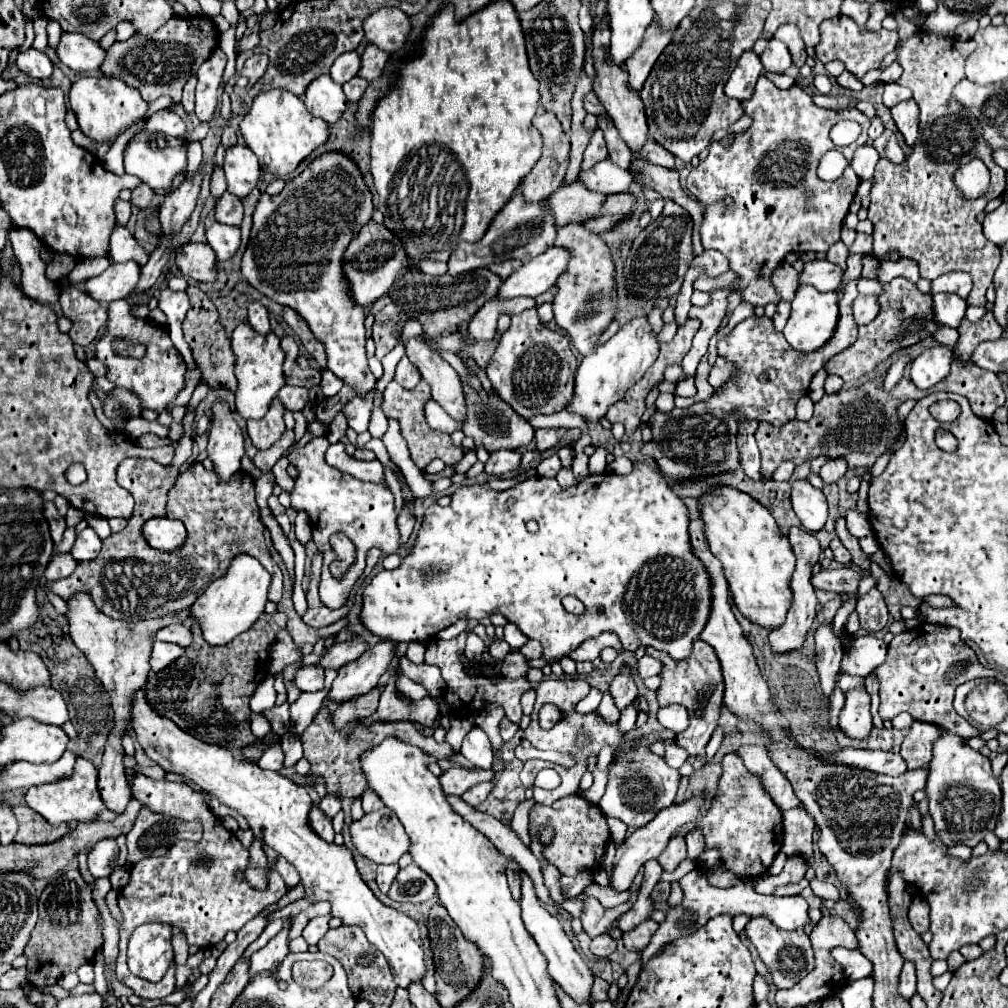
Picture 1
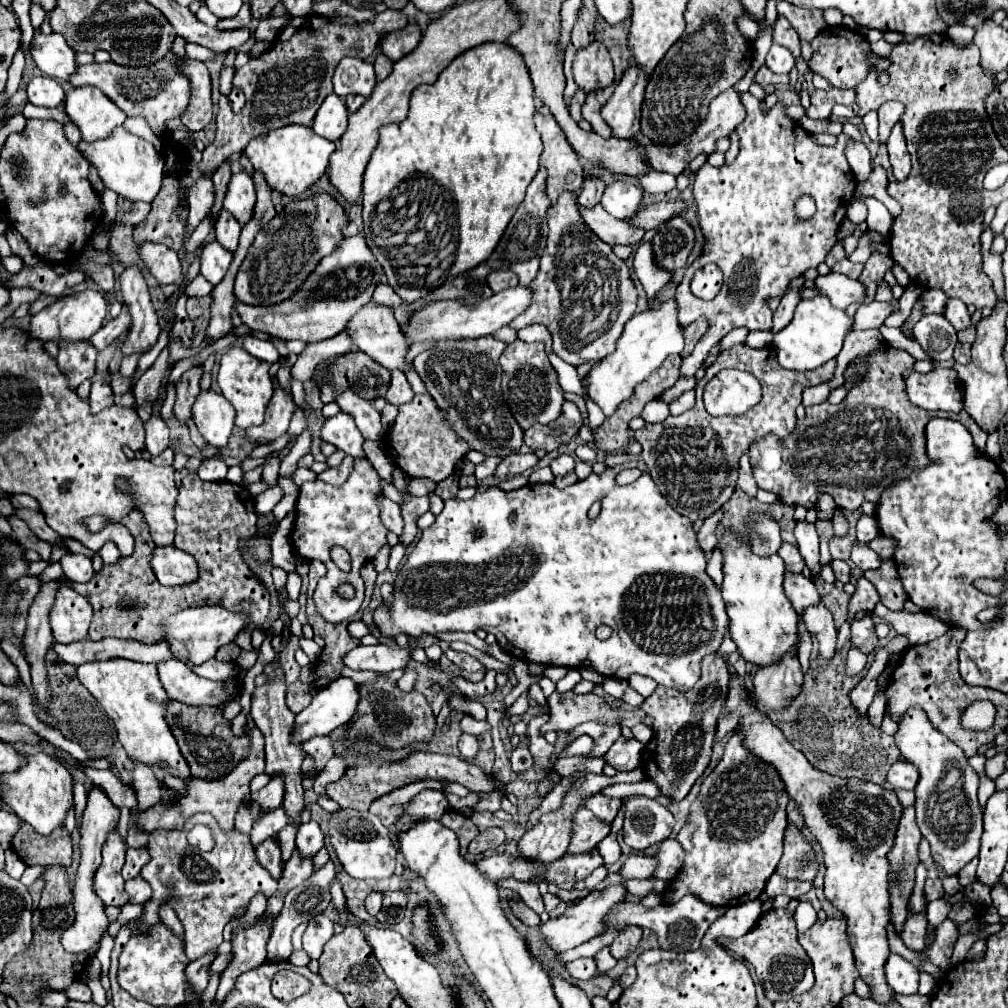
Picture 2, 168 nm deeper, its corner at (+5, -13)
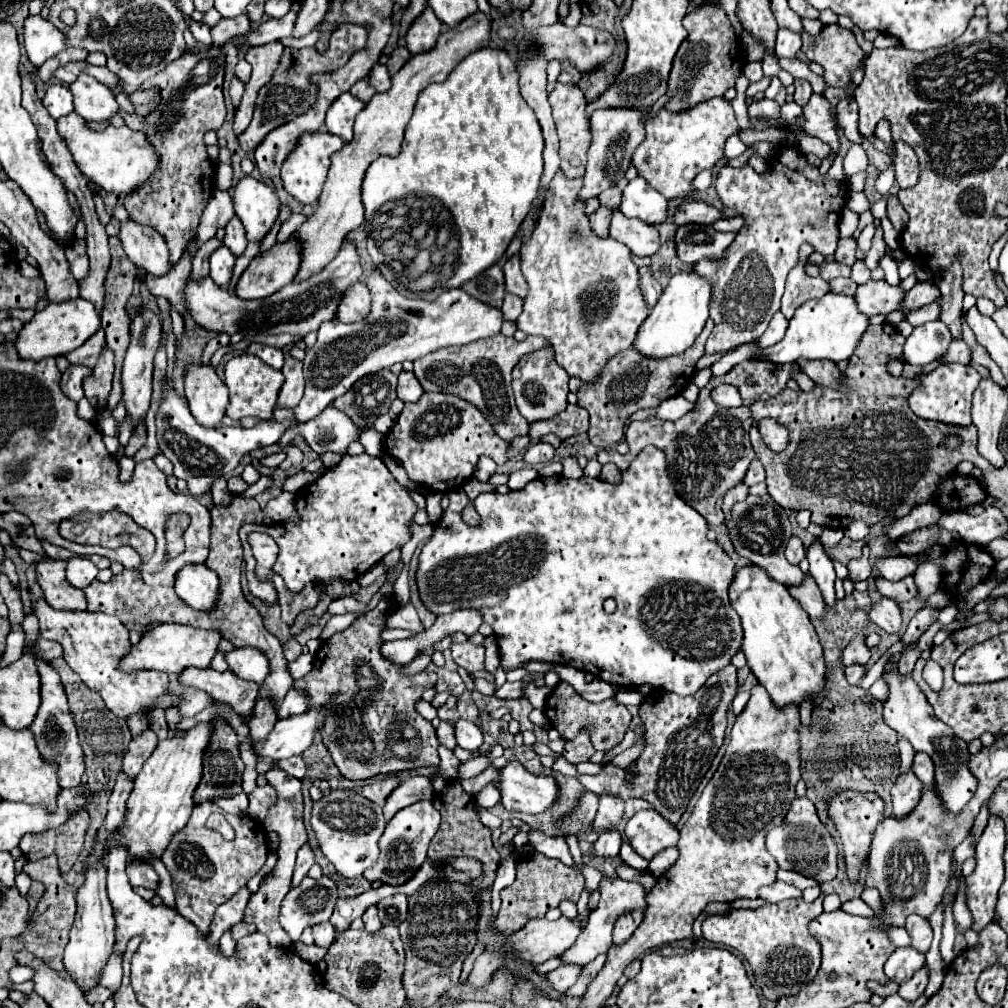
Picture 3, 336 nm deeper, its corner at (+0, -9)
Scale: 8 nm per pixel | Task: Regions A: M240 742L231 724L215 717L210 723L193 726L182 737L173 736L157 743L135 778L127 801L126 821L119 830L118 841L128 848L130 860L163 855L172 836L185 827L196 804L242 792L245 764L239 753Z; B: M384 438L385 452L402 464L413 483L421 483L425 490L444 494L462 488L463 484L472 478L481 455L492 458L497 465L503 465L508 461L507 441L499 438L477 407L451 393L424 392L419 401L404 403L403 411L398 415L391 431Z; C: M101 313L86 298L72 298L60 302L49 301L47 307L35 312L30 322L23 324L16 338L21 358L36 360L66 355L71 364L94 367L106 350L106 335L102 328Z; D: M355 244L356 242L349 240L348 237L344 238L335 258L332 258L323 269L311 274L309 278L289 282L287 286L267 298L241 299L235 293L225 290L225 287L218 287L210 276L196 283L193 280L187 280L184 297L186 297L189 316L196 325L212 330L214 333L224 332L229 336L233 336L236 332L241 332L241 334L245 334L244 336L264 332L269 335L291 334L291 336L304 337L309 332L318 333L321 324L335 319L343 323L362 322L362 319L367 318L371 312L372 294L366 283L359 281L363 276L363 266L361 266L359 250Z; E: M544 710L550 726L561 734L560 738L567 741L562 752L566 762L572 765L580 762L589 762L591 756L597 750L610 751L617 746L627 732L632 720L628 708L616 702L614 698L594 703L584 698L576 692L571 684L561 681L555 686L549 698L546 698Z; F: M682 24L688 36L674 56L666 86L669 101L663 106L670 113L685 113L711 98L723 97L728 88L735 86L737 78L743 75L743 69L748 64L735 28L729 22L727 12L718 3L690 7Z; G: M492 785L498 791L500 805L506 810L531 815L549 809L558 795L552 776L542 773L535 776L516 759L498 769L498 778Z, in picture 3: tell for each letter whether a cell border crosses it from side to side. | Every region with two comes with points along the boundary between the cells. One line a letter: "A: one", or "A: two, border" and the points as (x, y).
A: two, border (210, 723), (208, 743), (203, 748), (200, 780), (193, 791), (193, 800), (196, 803)
B: one
C: two, border (101, 327), (75, 349), (65, 354)
D: two, border (359, 282), (354, 284), (341, 298), (336, 308), (336, 318)
E: two, border (566, 740), (572, 738), (581, 728), (585, 728), (596, 750)
F: one
G: one

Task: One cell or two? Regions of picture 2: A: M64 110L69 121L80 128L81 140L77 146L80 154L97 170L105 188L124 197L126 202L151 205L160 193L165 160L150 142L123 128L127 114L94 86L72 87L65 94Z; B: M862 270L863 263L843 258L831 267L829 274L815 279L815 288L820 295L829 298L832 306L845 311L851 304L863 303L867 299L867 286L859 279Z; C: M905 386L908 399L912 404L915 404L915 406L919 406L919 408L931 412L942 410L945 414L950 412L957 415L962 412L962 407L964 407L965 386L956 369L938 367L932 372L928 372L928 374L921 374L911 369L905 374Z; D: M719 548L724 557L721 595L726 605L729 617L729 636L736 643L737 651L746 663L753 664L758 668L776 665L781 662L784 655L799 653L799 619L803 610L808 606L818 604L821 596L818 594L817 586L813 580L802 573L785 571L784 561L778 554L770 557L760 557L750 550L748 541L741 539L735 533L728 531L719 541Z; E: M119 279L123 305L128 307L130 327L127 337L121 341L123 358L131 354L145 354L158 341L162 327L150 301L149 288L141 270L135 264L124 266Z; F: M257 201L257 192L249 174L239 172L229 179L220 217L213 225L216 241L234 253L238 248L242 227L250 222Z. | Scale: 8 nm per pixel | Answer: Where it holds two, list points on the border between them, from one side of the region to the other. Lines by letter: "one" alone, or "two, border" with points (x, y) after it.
A: two, border (121, 125), (118, 125), (102, 139), (90, 142), (81, 139)
B: two, border (831, 272), (843, 273), (858, 279)
C: one
D: two, border (785, 571), (782, 583), (783, 592), (799, 616)
E: one
F: two, border (222, 209), (225, 209), (243, 226)

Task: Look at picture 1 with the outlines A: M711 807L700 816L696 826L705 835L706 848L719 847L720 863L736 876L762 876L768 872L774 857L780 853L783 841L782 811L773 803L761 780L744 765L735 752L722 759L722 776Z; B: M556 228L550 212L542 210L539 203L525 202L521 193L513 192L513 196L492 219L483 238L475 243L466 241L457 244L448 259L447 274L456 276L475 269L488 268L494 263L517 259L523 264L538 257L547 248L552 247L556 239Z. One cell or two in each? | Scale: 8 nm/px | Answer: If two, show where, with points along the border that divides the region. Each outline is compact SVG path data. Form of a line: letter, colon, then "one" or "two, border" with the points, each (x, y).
A: one
B: one

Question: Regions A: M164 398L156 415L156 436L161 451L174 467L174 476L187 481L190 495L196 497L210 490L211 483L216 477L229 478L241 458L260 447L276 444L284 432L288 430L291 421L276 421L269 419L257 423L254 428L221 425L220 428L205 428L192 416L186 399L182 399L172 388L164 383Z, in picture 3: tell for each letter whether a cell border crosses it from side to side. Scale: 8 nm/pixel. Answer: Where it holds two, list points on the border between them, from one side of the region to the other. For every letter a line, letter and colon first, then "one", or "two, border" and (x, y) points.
A: one

